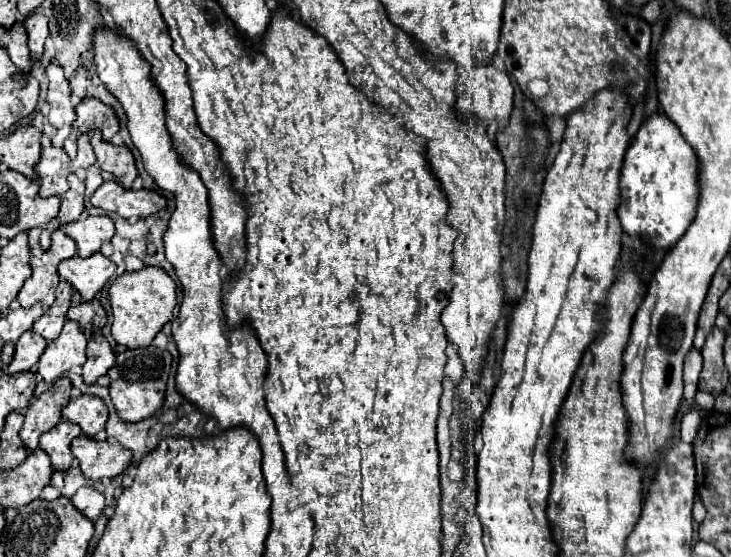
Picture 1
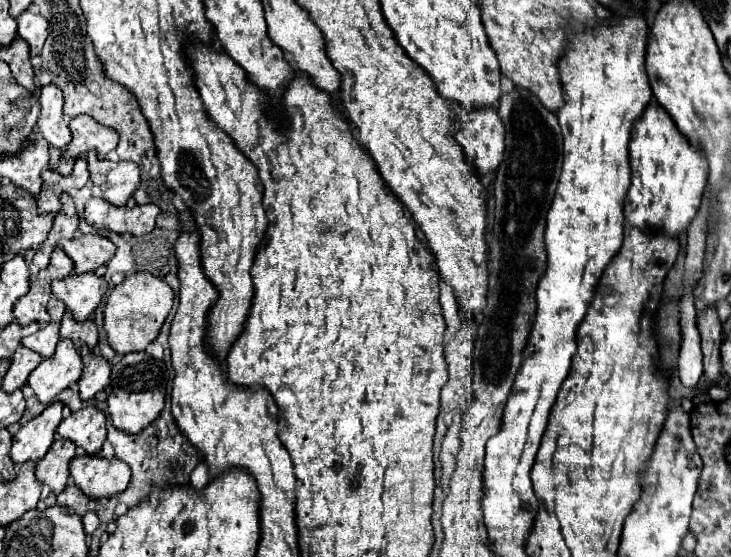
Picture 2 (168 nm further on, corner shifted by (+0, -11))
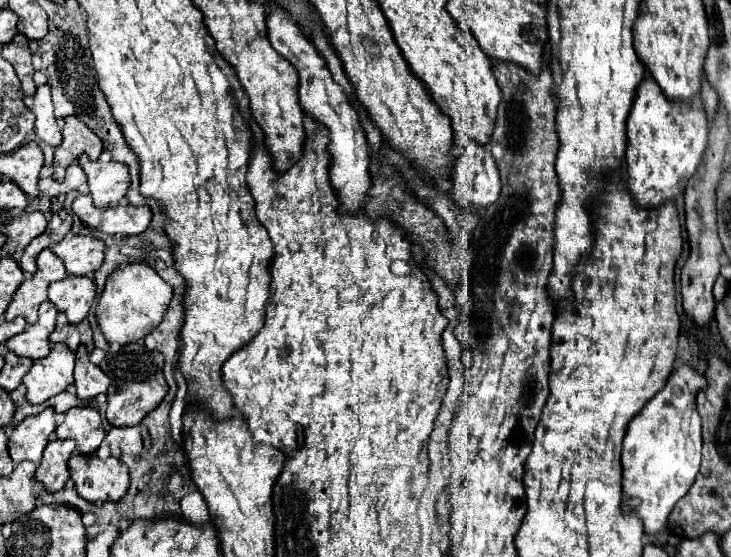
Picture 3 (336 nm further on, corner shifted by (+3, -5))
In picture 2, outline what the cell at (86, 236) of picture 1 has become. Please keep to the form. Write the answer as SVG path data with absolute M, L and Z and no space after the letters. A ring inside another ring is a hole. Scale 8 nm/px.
M86 234L72 240L64 240L60 246L70 260L74 262L76 274L94 272L98 266L104 266L114 256L114 244L108 238L102 238L98 234Z

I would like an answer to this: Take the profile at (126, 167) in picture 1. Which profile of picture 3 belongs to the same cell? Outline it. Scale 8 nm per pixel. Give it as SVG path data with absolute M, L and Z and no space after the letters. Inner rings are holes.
M81 154L79 164L87 174L89 190L97 208L117 206L129 188L129 168L121 162L91 162Z

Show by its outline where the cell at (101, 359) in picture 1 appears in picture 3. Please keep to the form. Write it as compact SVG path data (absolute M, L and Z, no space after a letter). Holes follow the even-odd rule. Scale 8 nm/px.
M83 354L83 357L75 360L75 388L77 388L77 396L87 400L87 398L95 398L101 392L107 392L107 388L111 386L109 376L103 374L103 370L89 361L89 354Z

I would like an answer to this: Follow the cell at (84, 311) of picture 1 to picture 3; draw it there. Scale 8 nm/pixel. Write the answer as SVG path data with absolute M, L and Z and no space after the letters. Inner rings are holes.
M59 312L57 314L57 326L51 334L51 342L65 342L71 350L77 350L77 346L81 342L85 344L91 344L89 350L93 348L93 340L91 340L91 334L89 334L89 326L83 322L83 324L69 324L67 318Z

